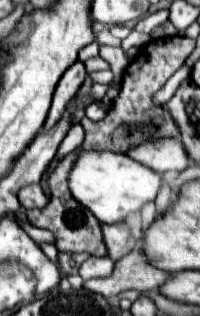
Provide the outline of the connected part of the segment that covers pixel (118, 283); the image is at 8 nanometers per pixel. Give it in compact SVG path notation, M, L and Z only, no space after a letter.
M131 250L127 256L117 260L109 278L87 280L83 288L95 294L103 294L107 300L111 300L125 290L157 290L167 280L167 276L167 272L153 268L139 250Z

